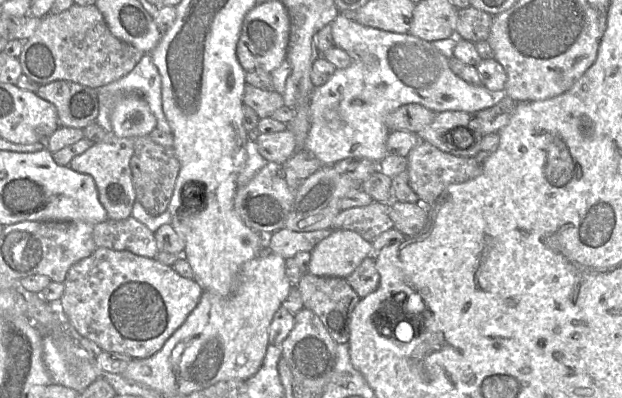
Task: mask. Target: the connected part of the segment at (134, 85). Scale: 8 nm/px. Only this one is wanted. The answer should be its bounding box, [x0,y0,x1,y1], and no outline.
[96,54,171,133]

